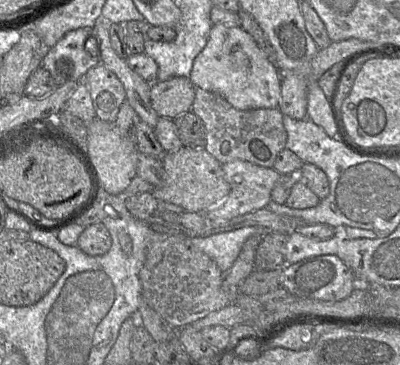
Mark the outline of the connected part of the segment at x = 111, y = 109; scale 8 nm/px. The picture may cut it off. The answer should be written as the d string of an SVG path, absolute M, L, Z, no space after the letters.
M99 63L90 68L83 76L88 86L96 118L114 123L126 94L118 77Z

